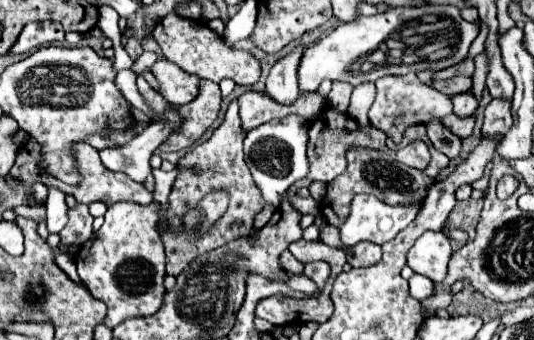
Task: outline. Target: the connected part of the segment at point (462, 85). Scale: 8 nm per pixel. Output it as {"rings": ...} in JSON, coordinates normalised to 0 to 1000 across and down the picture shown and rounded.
{"rings":[[[850,224],[843,235],[813,235],[805,253],[816,259],[820,271],[828,271],[828,276],[850,282],[850,276],[884,265],[884,229],[876,229],[876,224]]]}

